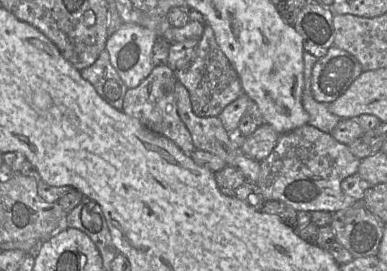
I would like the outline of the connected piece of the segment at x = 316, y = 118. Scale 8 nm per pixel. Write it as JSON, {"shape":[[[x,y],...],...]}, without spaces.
{"shape":[[[304,51],[304,87],[302,94],[302,104],[304,109],[309,114],[309,125],[312,125],[319,130],[331,133],[336,125],[341,120],[340,117],[331,113],[328,109],[328,104],[318,102],[312,94],[312,69],[318,60],[314,55]]]}

